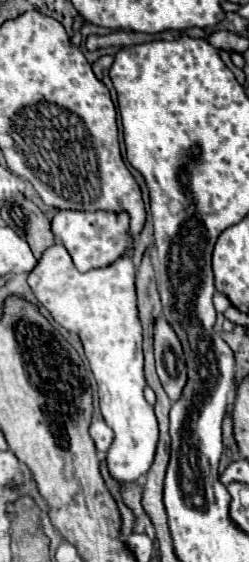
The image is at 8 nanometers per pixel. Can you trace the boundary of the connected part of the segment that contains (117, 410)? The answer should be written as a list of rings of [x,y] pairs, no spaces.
[[[58,242],[48,248],[42,260],[28,276],[38,302],[52,314],[52,318],[66,330],[74,330],[90,362],[98,384],[100,412],[104,422],[114,430],[114,442],[106,454],[106,468],[110,476],[124,484],[138,482],[148,472],[154,460],[158,442],[158,422],[152,406],[144,398],[144,358],[142,358],[142,326],[136,308],[134,288],[136,268],[128,256],[98,270],[80,274],[70,260],[66,248]]]

